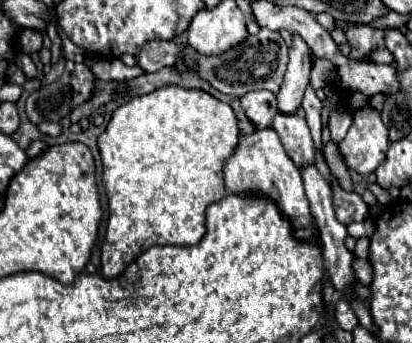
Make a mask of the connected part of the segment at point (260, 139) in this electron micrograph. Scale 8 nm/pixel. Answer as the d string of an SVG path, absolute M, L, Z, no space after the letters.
M256 129L254 133L240 137L238 147L224 165L224 183L230 193L262 193L276 199L282 213L292 221L296 229L296 237L312 239L312 235L316 233L308 199L304 195L300 169L284 151L282 141L274 129Z

